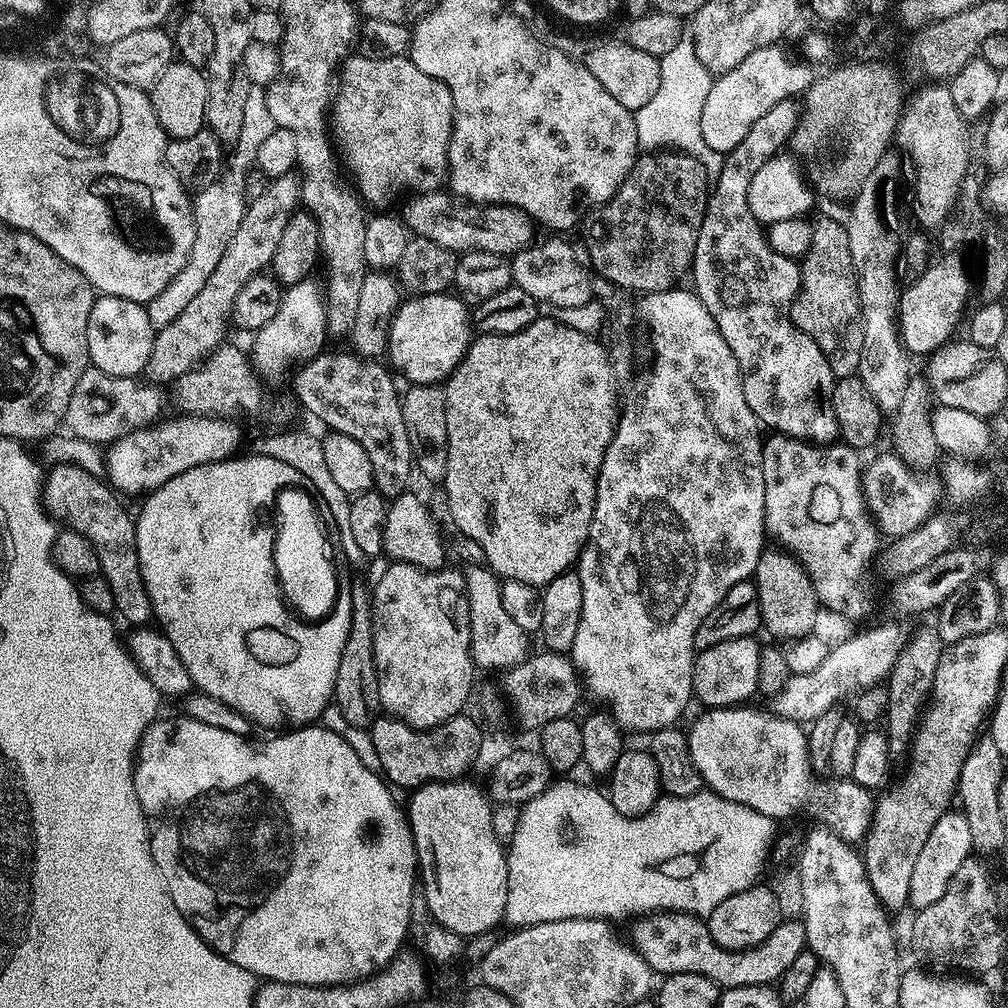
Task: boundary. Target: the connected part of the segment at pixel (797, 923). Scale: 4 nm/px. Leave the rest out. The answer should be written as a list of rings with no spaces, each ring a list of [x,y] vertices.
[[[668,914],[640,918],[635,921],[636,929],[631,941],[644,955],[653,973],[669,976],[675,972],[693,972],[710,978],[721,989],[741,988],[742,986],[772,986],[779,981],[786,969],[792,965],[798,954],[806,951],[804,926],[799,919],[781,919],[780,923],[758,946],[745,952],[725,952],[714,942],[703,919],[690,914]]]

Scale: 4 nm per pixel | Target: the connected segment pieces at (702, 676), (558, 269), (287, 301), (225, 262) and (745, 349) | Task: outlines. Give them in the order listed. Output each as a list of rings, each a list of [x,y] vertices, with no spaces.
[[[743,636],[730,638],[726,642],[718,642],[695,657],[692,666],[692,690],[697,701],[701,700],[705,709],[734,708],[749,703],[751,696],[757,695],[758,686],[758,660],[760,658],[761,641],[756,636]]]
[[[564,238],[552,239],[556,240],[544,240],[541,244],[533,242],[511,257],[513,285],[526,290],[526,294],[530,294],[530,298],[534,298],[540,306],[549,304],[559,308],[569,308],[590,302],[594,298],[594,292],[591,282],[588,281],[589,269],[582,260],[580,265],[575,250],[564,241]]]
[[[309,278],[291,285],[284,292],[282,306],[278,314],[266,322],[255,333],[256,341],[250,348],[250,356],[257,369],[272,368],[275,364],[288,364],[291,360],[307,362],[312,357],[325,351],[324,339],[329,339],[328,305],[325,293],[315,284],[315,279]]]
[[[295,171],[272,178],[263,195],[248,200],[242,222],[234,238],[226,246],[218,267],[206,278],[206,286],[198,290],[198,298],[193,298],[165,328],[159,329],[152,337],[152,349],[146,369],[146,376],[153,385],[165,386],[181,380],[193,368],[200,367],[221,344],[225,343],[228,324],[233,323],[232,312],[238,294],[255,276],[261,275],[271,265],[274,250],[286,230],[293,212],[301,207],[300,187],[302,180]]]
[[[799,99],[783,100],[771,110],[766,110],[754,126],[750,126],[750,134],[734,146],[724,157],[724,165],[720,168],[720,177],[715,177],[710,188],[706,214],[702,218],[702,226],[698,230],[698,246],[694,250],[691,287],[696,297],[706,306],[710,318],[718,326],[722,338],[726,338],[726,346],[734,354],[738,362],[738,370],[742,376],[742,386],[746,394],[746,402],[750,410],[760,419],[761,425],[768,424],[777,433],[793,436],[795,440],[806,440],[813,444],[831,444],[839,437],[838,422],[834,418],[832,405],[832,363],[824,355],[823,350],[810,338],[810,334],[802,334],[794,326],[790,315],[792,303],[800,293],[800,264],[786,254],[774,250],[765,225],[750,210],[748,191],[750,182],[771,156],[781,151],[783,144],[791,141],[802,117],[802,104]]]

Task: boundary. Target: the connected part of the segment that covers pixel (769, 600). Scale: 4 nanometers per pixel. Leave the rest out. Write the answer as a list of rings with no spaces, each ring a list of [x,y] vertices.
[[[776,546],[765,547],[756,563],[754,583],[765,633],[768,631],[770,635],[777,636],[780,642],[787,642],[809,635],[815,629],[812,627],[816,624],[816,615],[822,612],[822,605],[816,598],[807,570],[800,565],[792,552]]]

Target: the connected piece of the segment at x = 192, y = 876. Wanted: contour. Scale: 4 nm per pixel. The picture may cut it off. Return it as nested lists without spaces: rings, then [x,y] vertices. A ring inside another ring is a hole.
[[[180,714],[177,720],[164,719],[157,719],[141,740],[136,756],[135,790],[144,819],[148,821],[152,857],[166,882],[166,890],[176,909],[188,919],[209,948],[261,981],[311,988],[330,988],[367,980],[397,959],[399,952],[396,951],[403,946],[404,940],[409,939],[412,897],[418,888],[418,865],[412,827],[408,824],[405,809],[392,801],[393,789],[373,769],[364,765],[362,758],[350,750],[341,736],[322,726],[300,726],[273,735],[276,736],[273,740],[263,744],[257,738],[206,726],[206,722],[191,720],[187,714]]]

